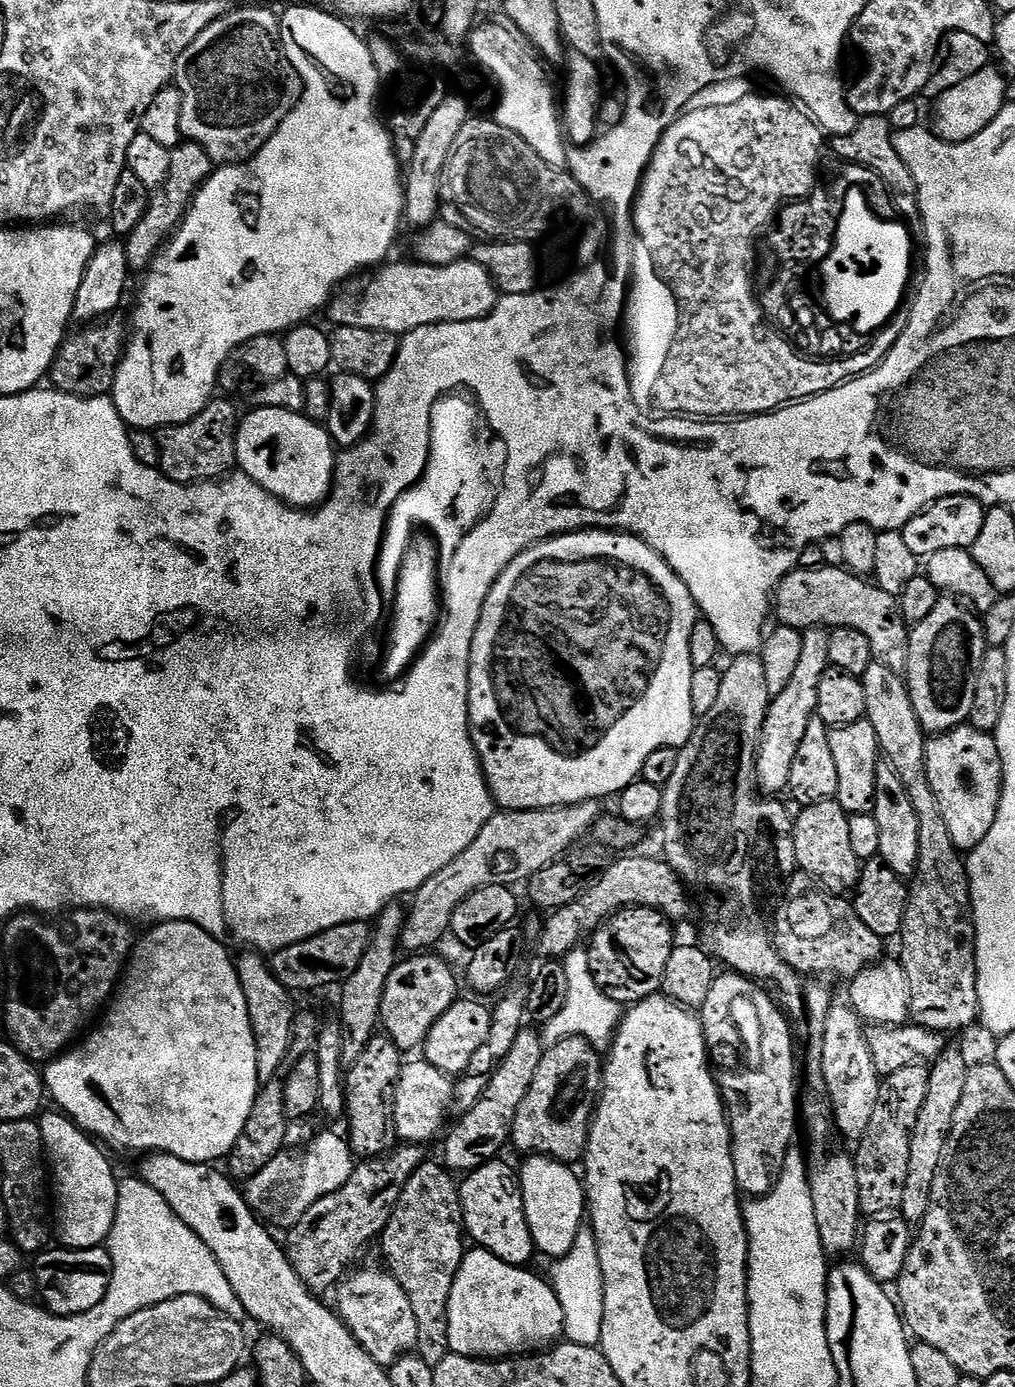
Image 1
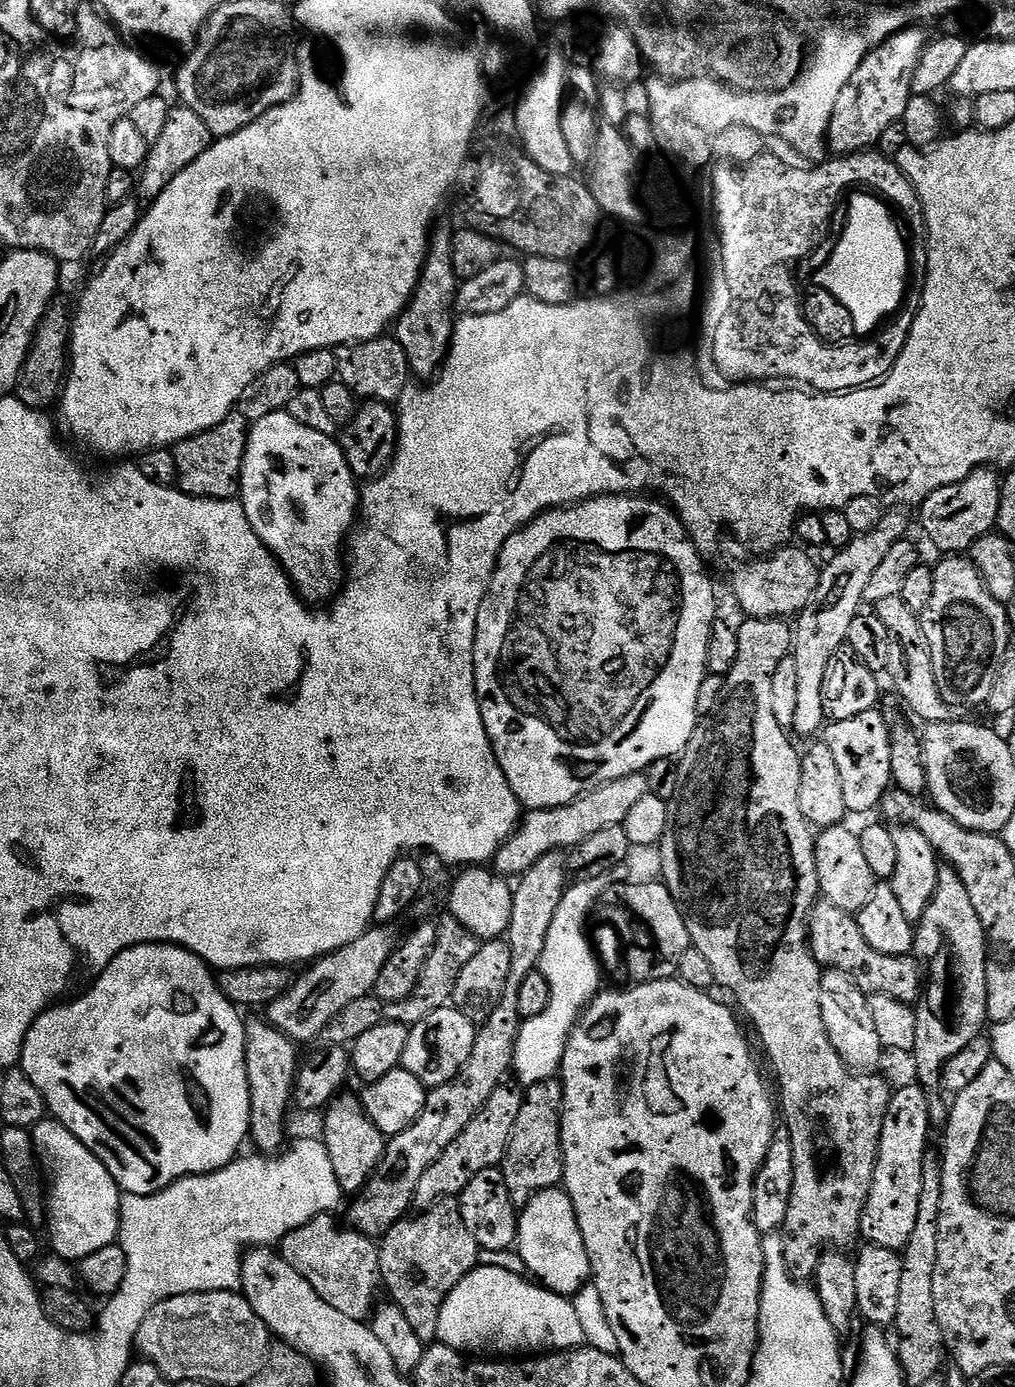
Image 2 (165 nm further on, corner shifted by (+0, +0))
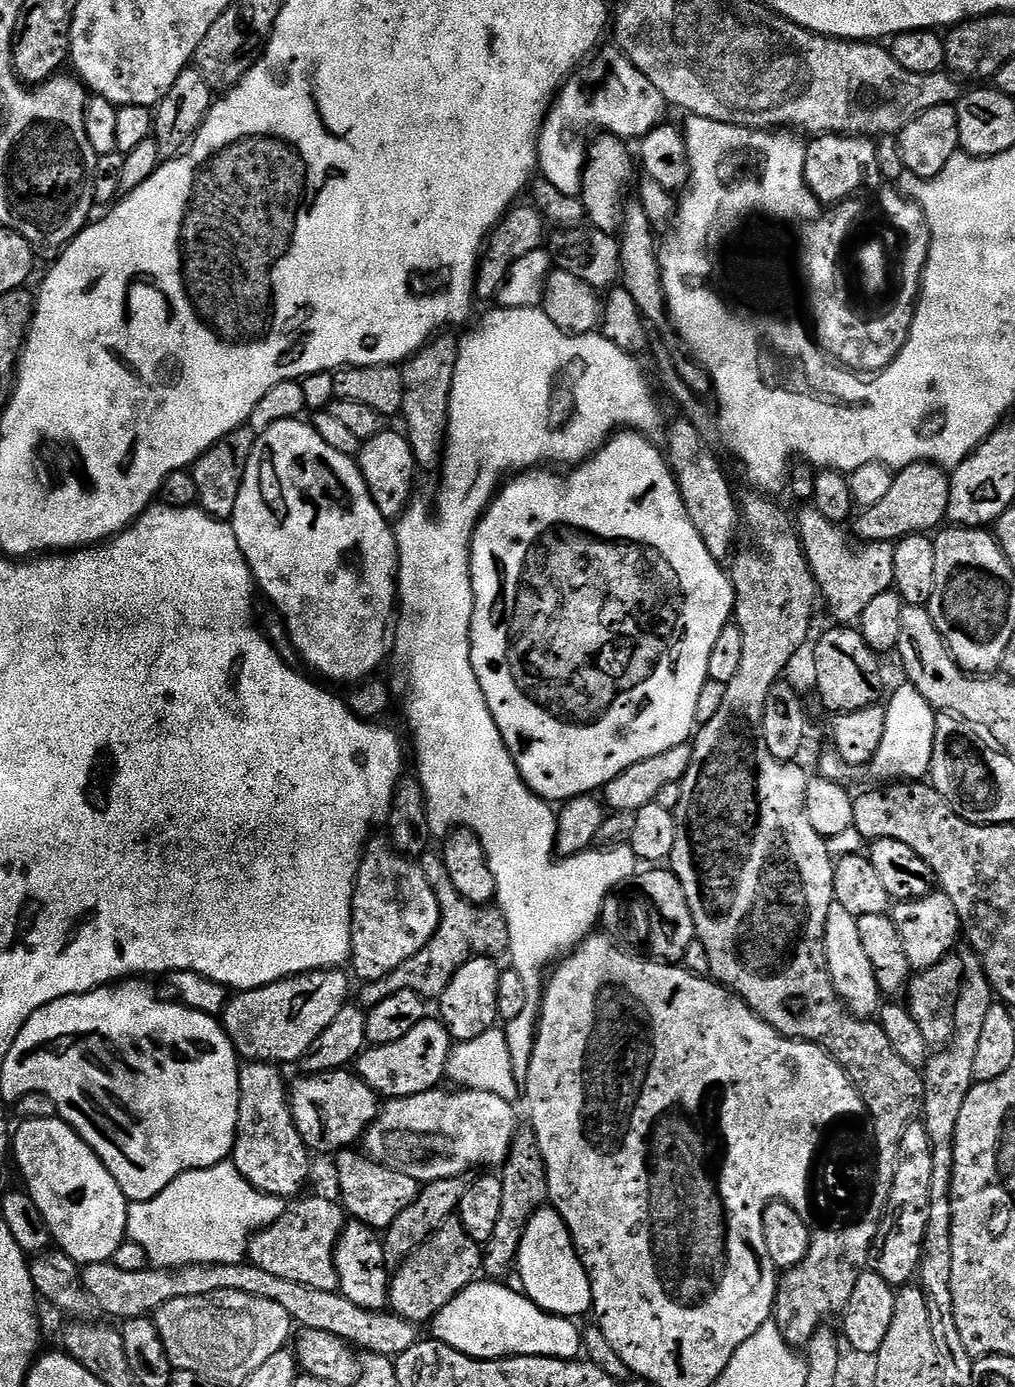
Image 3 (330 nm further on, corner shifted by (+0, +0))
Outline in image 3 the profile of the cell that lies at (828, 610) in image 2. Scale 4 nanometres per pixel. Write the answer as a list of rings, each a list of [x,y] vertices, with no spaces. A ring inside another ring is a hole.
[[[911,464],[910,466],[906,466],[905,468],[899,469],[893,475],[892,481],[890,482],[890,491],[884,495],[884,497],[876,503],[874,506],[870,506],[869,508],[863,509],[855,517],[854,523],[856,522],[856,532],[858,535],[861,536],[861,541],[864,542],[899,542],[904,539],[906,536],[914,536],[917,534],[928,534],[931,533],[933,530],[931,528],[936,528],[939,529],[941,525],[939,526],[940,523],[945,523],[947,514],[948,514],[948,503],[950,502],[950,476],[945,469],[939,468],[937,464]]]

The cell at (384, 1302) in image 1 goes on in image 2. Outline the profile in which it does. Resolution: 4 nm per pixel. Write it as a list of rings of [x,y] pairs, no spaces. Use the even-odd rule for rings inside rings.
[[[332,1214],[314,1218],[306,1226],[286,1234],[286,1238],[278,1245],[278,1251],[283,1260],[290,1262],[290,1266],[294,1266],[294,1270],[298,1270],[298,1274],[302,1274],[302,1278],[306,1278],[306,1282],[310,1282],[314,1290],[318,1290],[318,1298],[322,1298],[322,1302],[330,1302],[330,1306],[334,1306],[334,1310],[339,1310],[341,1314],[346,1314],[346,1318],[367,1321],[377,1303],[376,1287],[379,1289],[382,1284],[380,1250],[373,1237],[363,1236],[361,1232],[356,1232],[353,1228],[342,1226],[342,1224],[340,1228],[336,1218]]]

